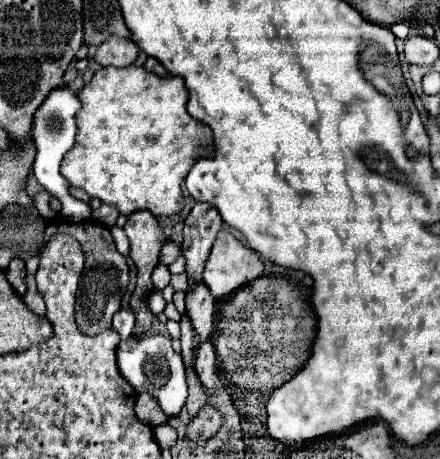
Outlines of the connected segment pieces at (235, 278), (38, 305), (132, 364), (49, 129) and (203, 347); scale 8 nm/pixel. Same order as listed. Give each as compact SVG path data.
M222 230L210 250L204 284L214 298L234 292L246 282L256 280L264 272L264 264L256 252L238 242L230 232Z
M28 268L26 284L28 284L28 290L26 290L26 294L22 296L22 300L24 300L24 304L26 304L34 314L42 316L42 314L44 314L44 300L42 300L42 296L40 296L38 288L36 288L36 282L34 282L34 268Z
M144 334L122 340L118 346L118 368L120 374L136 388L136 392L152 394L168 418L180 414L188 398L188 384L182 356L174 352L172 338L168 334Z
M66 86L64 88L56 88L48 94L48 98L44 100L44 104L38 108L38 112L34 114L34 126L30 130L30 136L32 140L36 142L36 160L34 160L34 176L36 180L54 196L60 200L62 208L60 208L60 214L72 222L82 222L86 218L90 218L90 206L76 200L72 194L70 194L70 184L68 180L60 174L60 162L64 158L64 154L74 146L74 136L76 136L76 112L80 110L80 100L74 92L70 92Z
M208 338L208 340L204 340L204 342L198 344L194 370L198 372L202 384L204 384L208 390L212 390L212 386L214 386L214 376L216 376L216 354L214 354L212 338Z

